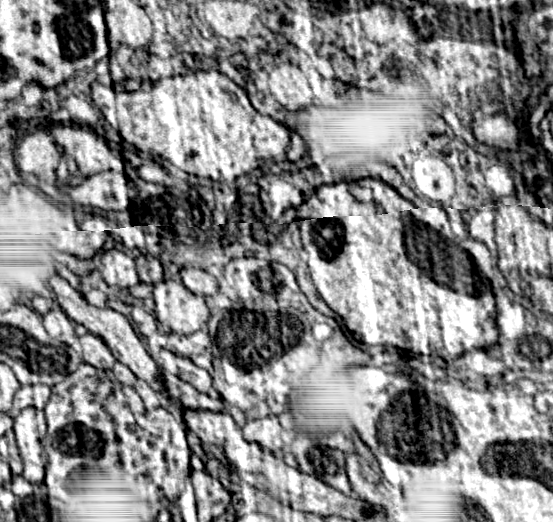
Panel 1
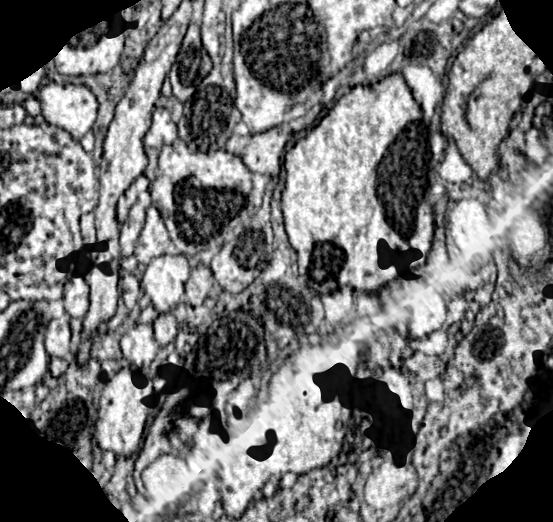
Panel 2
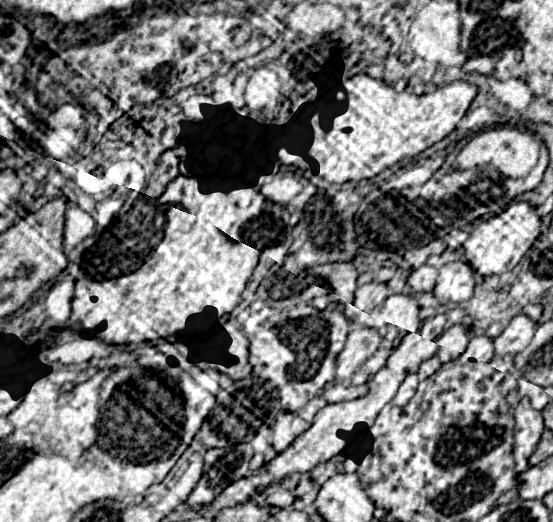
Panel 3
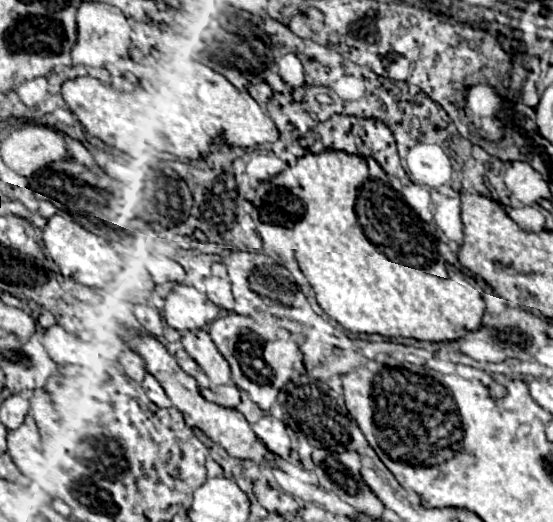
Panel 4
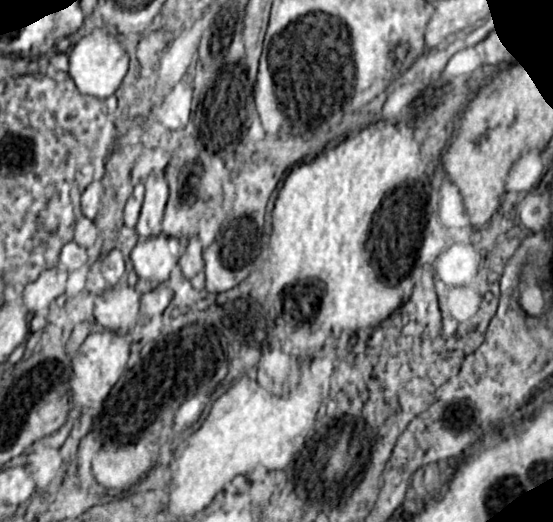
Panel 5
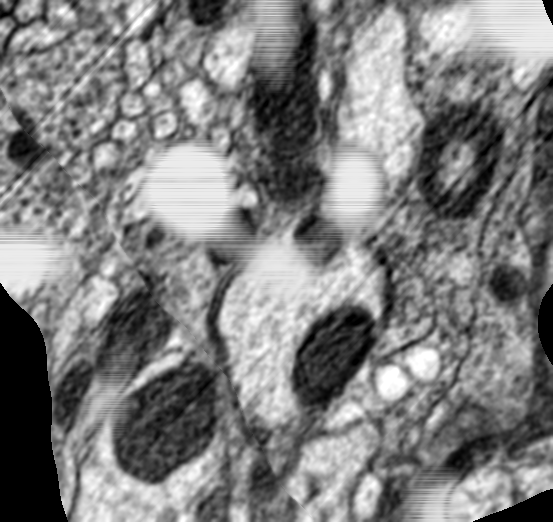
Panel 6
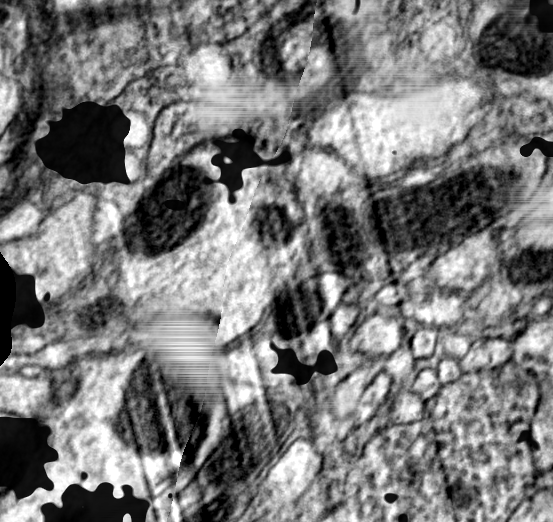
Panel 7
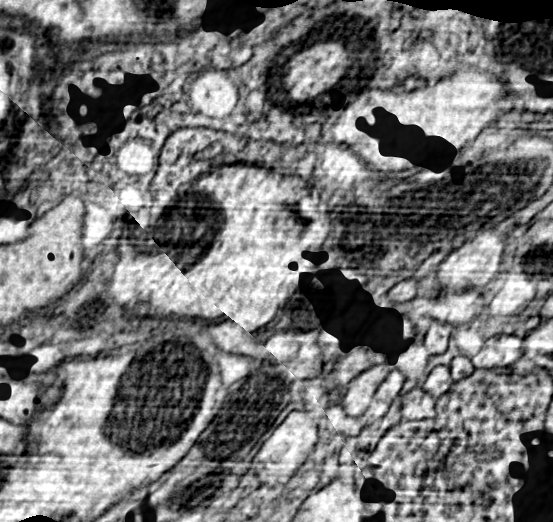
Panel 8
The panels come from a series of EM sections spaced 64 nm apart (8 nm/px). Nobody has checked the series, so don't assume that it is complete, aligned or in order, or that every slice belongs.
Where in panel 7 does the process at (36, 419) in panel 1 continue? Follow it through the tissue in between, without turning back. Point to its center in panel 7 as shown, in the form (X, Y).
(544, 438)

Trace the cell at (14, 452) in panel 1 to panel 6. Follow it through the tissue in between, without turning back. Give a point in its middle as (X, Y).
(0, 33)

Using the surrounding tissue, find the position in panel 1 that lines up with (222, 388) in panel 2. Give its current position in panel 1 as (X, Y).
(137, 190)

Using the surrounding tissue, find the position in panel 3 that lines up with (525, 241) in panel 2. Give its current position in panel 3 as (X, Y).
(64, 135)

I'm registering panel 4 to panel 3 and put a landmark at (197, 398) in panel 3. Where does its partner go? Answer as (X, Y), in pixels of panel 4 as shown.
(364, 399)

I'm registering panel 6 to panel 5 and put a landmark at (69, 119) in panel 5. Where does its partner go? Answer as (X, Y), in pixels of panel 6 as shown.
(40, 210)

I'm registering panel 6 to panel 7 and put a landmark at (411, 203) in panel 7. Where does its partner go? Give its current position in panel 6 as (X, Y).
(302, 97)

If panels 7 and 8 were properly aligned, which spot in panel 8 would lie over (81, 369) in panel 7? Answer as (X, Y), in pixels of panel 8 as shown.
(68, 373)

